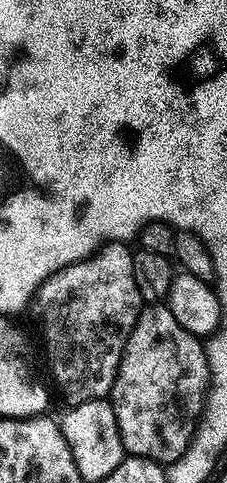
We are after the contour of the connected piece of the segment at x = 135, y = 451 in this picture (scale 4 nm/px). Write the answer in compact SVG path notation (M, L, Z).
M167 305L142 306L111 392L115 421L126 452L162 465L174 463L193 442L208 389L209 359L202 340L183 329Z

